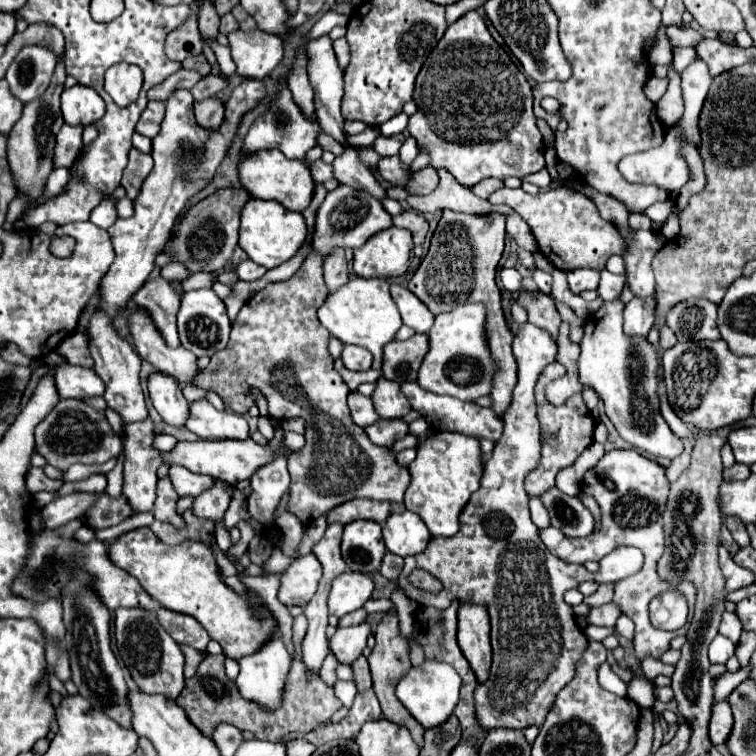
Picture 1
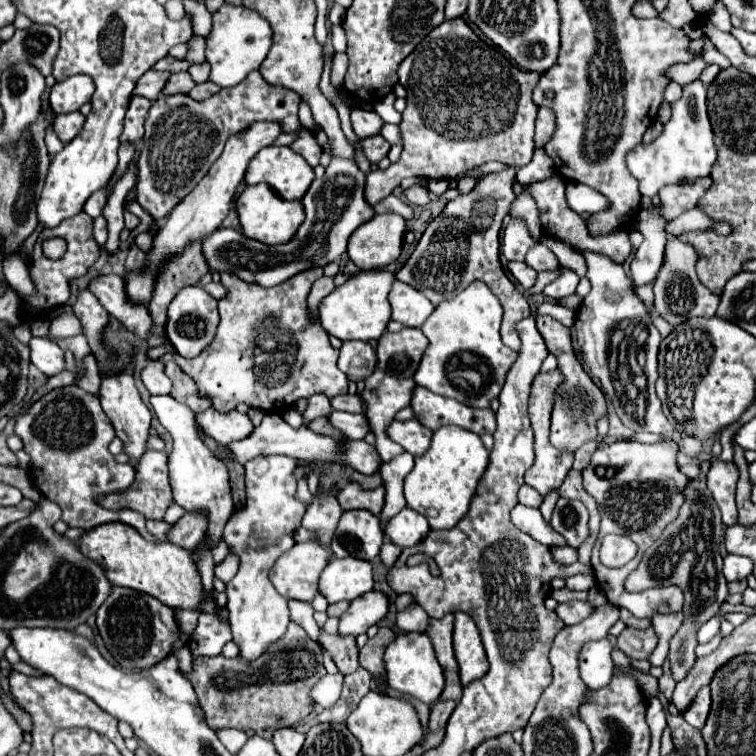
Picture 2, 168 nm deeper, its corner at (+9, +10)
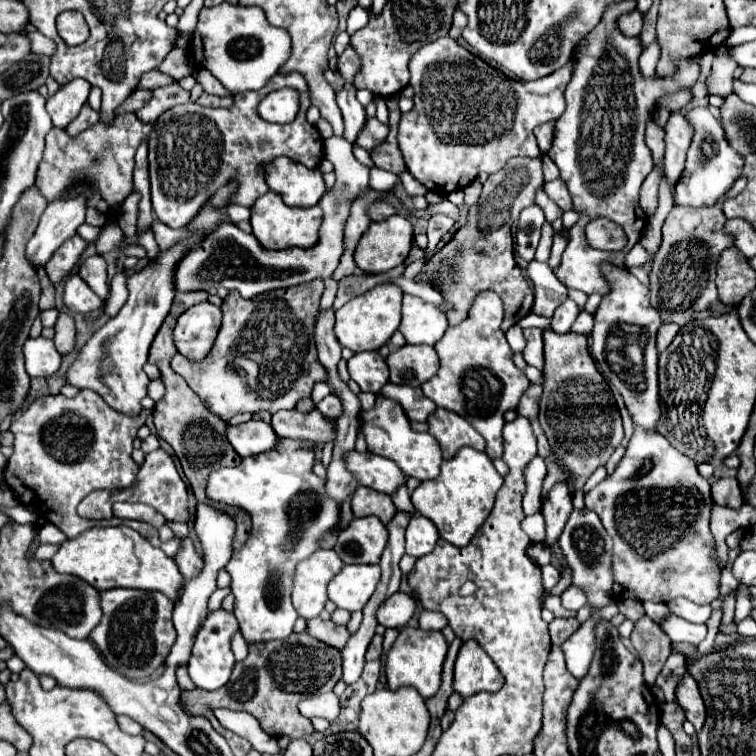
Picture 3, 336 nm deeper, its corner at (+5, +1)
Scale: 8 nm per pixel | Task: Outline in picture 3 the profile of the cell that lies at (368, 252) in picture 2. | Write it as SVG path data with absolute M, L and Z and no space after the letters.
M402 215L370 223L356 245L356 265L366 273L386 273L406 261L412 249L412 239L414 227Z

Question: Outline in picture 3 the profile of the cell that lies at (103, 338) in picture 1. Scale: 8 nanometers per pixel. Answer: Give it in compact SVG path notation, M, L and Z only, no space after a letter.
M76 273L70 275L70 279L64 283L64 305L70 311L78 313L92 313L94 309L100 309L102 299L78 277Z

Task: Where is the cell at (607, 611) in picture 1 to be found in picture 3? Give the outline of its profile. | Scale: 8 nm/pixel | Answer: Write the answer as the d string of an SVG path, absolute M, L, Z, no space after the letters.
M568 617L568 619L554 619L554 621L548 625L552 643L554 643L554 645L562 645L578 627L580 627L580 623L578 623L574 617Z

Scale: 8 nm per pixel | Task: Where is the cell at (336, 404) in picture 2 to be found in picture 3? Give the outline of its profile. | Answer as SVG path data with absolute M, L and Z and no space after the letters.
M328 395L328 397L324 397L318 405L318 411L322 413L322 415L328 415L328 417L340 417L340 413L342 413L342 403L340 403L340 399L336 397L336 395Z

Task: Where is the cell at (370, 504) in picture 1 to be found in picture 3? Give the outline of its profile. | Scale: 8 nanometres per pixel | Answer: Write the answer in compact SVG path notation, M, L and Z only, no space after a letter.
M358 487L352 497L352 511L356 517L376 515L382 523L388 523L390 517L394 517L396 507L394 507L390 495L374 491L370 487Z

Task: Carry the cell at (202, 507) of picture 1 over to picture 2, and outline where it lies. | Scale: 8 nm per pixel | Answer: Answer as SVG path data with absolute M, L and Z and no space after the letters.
M186 512L170 530L168 540L186 550L194 550L194 546L202 540L204 532L206 532L206 516L194 516L194 512Z

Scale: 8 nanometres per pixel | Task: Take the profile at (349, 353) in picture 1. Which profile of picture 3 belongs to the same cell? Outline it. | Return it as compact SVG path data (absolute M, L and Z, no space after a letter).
M378 351L356 353L348 361L348 371L362 391L378 393L388 383L388 365Z

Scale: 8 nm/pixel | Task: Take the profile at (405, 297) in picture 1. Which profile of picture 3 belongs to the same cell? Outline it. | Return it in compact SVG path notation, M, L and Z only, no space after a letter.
M404 295L400 333L412 345L436 345L448 329L446 313L420 297Z

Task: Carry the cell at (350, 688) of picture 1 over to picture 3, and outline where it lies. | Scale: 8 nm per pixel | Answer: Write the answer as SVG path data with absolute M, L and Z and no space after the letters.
M332 691L324 693L324 695L314 695L300 703L300 713L304 717L324 717L332 723L340 713L338 697Z

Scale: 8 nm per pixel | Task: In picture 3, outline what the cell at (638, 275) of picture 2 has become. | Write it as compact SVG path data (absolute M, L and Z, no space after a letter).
M672 113L664 131L666 131L664 165L666 165L668 181L674 187L674 183L678 181L678 177L684 171L684 159L686 159L686 151L692 141L692 135L694 135L694 127L688 123L688 119L682 113Z

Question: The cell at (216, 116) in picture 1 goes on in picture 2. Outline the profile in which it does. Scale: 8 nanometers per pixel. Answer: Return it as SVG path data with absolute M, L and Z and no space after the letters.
M208 80L208 82L204 82L204 84L196 84L196 86L188 92L188 96L194 98L194 100L206 100L206 98L210 98L212 94L216 94L218 90L220 90L220 86Z

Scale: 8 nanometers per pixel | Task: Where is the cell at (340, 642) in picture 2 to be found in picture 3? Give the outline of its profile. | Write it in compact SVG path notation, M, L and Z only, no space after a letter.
M320 617L306 621L306 625L308 625L306 627L308 635L312 635L332 647L338 647L338 649L344 649L346 641L350 639L350 631L346 627L338 627L332 621L322 621Z

